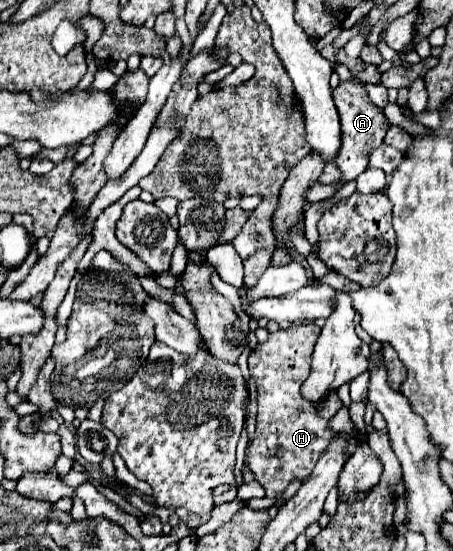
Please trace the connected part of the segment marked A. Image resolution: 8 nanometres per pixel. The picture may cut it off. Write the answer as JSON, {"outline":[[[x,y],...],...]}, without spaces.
{"outline":[[[358,77],[340,81],[340,85],[334,87],[332,93],[334,93],[334,103],[338,107],[338,113],[340,113],[340,123],[342,123],[342,147],[340,147],[340,153],[334,159],[334,163],[344,173],[342,181],[352,181],[368,167],[370,151],[376,149],[376,145],[384,143],[390,123],[388,123],[386,115],[382,113],[382,109],[370,101],[366,85]]]}

